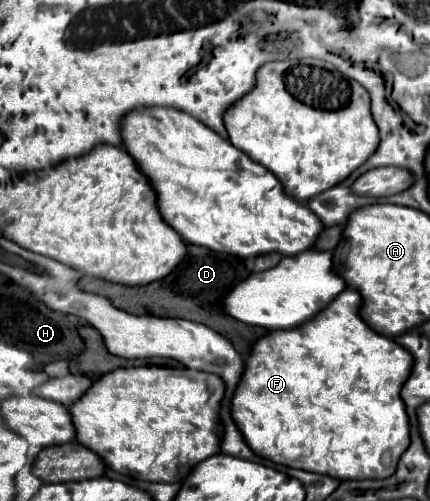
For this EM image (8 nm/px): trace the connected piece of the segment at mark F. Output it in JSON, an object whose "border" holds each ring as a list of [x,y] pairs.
{"border":[[[346,289],[330,303],[330,307],[324,307],[306,325],[288,329],[288,331],[272,331],[270,335],[256,341],[252,355],[246,361],[242,383],[238,385],[232,399],[232,417],[238,429],[242,431],[246,443],[256,455],[278,465],[286,465],[286,467],[294,467],[294,469],[302,469],[310,473],[320,473],[320,475],[330,475],[342,481],[344,479],[386,479],[386,475],[394,475],[394,467],[398,465],[402,451],[406,451],[406,447],[410,445],[408,415],[406,415],[406,405],[402,403],[402,397],[400,397],[400,387],[410,377],[410,367],[414,367],[414,357],[410,357],[410,351],[404,351],[404,347],[398,345],[394,339],[372,331],[358,313],[360,305],[362,305],[362,297],[358,295],[358,291]]]}

